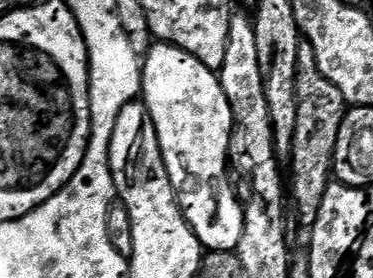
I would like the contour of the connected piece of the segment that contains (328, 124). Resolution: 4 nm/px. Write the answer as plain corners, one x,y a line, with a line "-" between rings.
300,42
297,53
297,125
293,139
293,149
289,166
289,199
293,211
299,214
304,228
310,229
317,221
317,213
321,213
321,201
325,201
325,189
333,182
335,170
335,150
337,149
337,133
341,133
341,121
349,110
349,104
343,98
341,89
333,85
321,73
317,65
317,57
313,53
313,45

